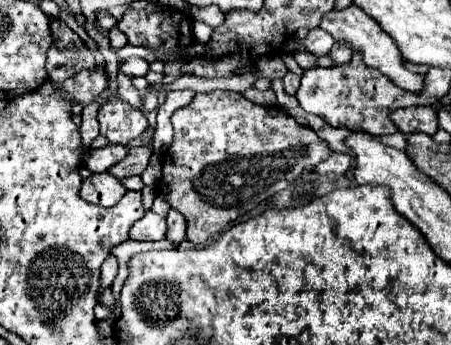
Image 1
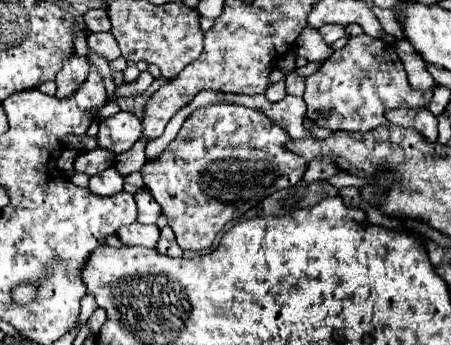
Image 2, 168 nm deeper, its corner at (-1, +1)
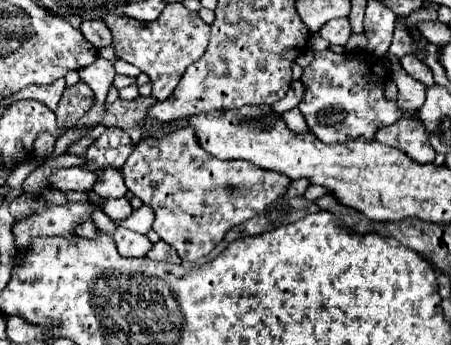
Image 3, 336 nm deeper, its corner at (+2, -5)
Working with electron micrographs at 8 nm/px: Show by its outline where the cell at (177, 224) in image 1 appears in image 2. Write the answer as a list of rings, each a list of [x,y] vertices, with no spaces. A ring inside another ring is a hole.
[[[163,228],[161,230],[161,238],[157,242],[157,248],[155,248],[159,254],[165,254],[165,256],[181,256],[183,250],[179,248],[179,244],[175,242],[175,236],[171,232],[171,228]]]

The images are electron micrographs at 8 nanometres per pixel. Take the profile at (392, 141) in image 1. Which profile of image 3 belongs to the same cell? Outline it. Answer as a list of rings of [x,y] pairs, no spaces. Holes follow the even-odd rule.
[[[292,108],[292,110],[284,112],[282,118],[284,118],[286,126],[288,126],[294,134],[306,134],[306,132],[308,132],[306,120],[304,120],[304,116],[302,116],[302,112],[300,112],[298,108]]]

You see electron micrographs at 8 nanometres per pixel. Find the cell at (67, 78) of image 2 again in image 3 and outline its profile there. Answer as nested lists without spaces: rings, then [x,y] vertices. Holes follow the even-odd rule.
[[[82,80],[74,86],[66,86],[56,108],[58,126],[74,126],[82,118],[82,114],[92,106],[92,96],[92,90]]]

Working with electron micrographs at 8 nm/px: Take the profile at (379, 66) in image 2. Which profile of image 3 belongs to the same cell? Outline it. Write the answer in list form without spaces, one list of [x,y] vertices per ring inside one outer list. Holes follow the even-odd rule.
[[[316,52],[300,80],[304,84],[304,98],[298,108],[304,114],[310,132],[322,142],[346,142],[358,136],[372,140],[378,128],[394,124],[404,114],[396,100],[388,100],[384,94],[388,70],[384,58],[376,54]]]

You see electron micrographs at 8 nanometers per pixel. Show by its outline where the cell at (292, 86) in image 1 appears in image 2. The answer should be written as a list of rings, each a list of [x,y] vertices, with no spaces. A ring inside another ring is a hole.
[[[291,72],[285,76],[285,80],[287,80],[287,94],[303,96],[303,92],[305,92],[305,78],[303,76],[299,76],[297,72]]]

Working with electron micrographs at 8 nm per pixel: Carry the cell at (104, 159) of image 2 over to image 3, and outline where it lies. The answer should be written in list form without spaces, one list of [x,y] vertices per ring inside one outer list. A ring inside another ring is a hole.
[[[80,166],[62,168],[50,176],[50,186],[56,190],[92,190],[96,178],[94,172]]]

